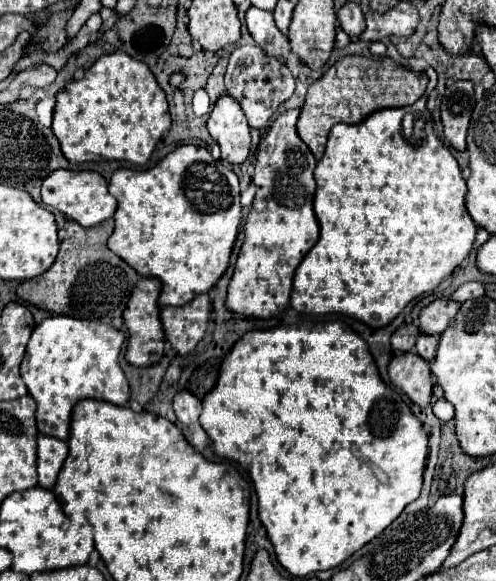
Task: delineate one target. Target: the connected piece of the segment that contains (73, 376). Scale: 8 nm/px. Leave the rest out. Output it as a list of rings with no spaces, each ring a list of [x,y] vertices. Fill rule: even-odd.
[[[52,315],[48,319],[44,319],[32,331],[32,337],[28,341],[20,373],[22,373],[22,381],[28,387],[28,393],[34,397],[34,401],[38,405],[36,423],[38,423],[40,433],[66,441],[72,407],[80,399],[86,399],[86,397],[102,399],[102,401],[108,401],[108,403],[114,403],[114,405],[120,405],[120,407],[128,405],[130,387],[128,387],[126,375],[124,375],[124,371],[118,363],[124,339],[126,339],[126,335],[120,329],[116,329],[108,323],[102,323],[98,319],[74,319],[74,317],[68,317],[68,315]]]

